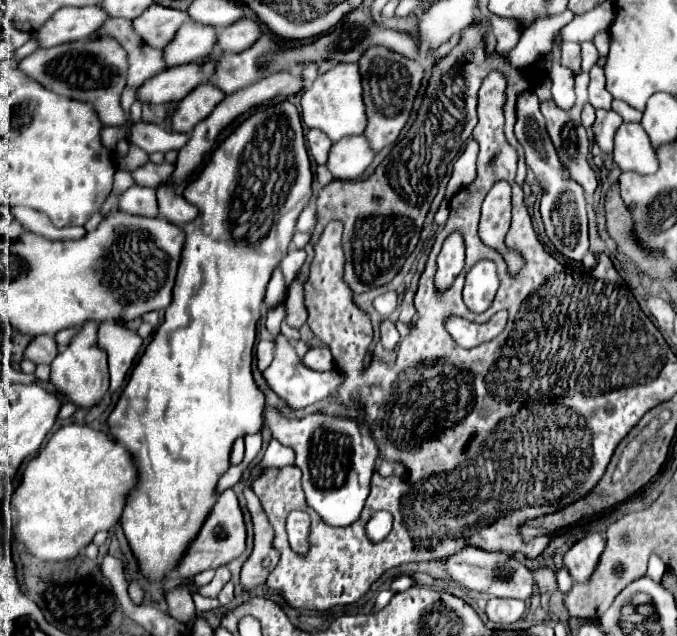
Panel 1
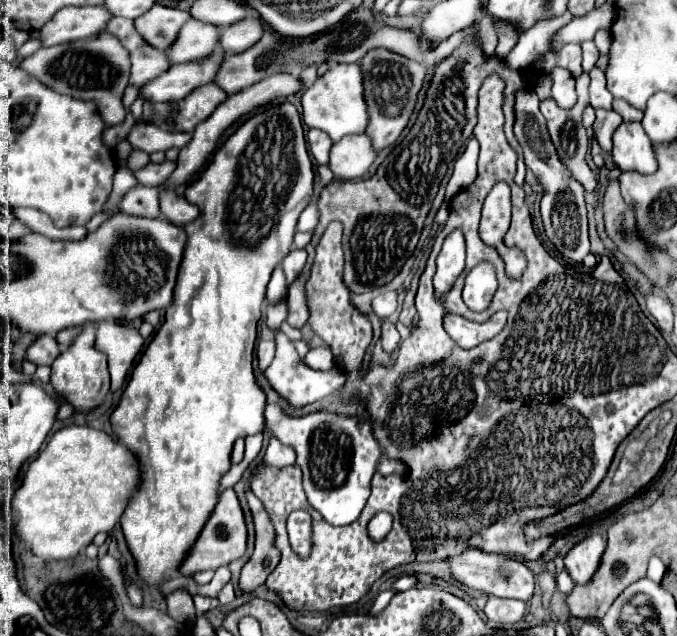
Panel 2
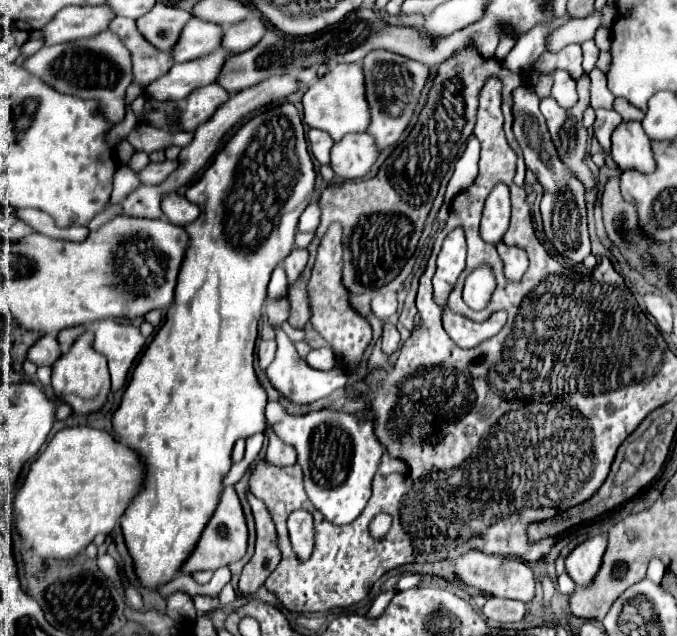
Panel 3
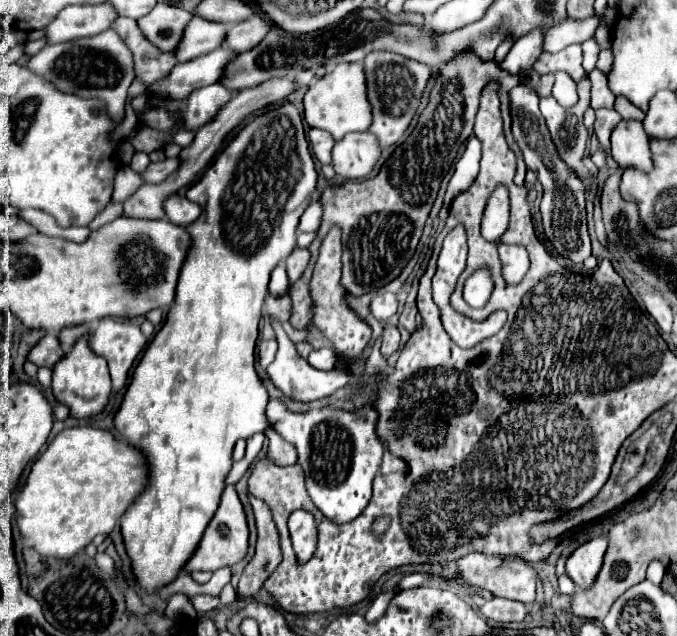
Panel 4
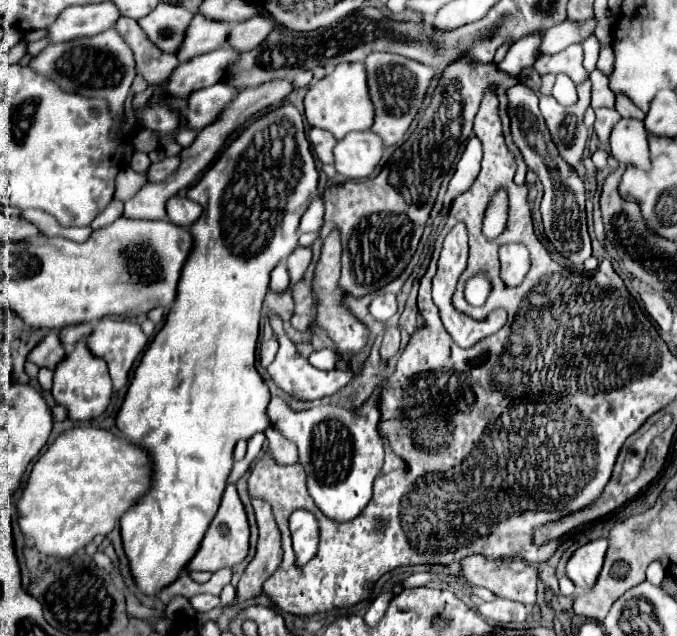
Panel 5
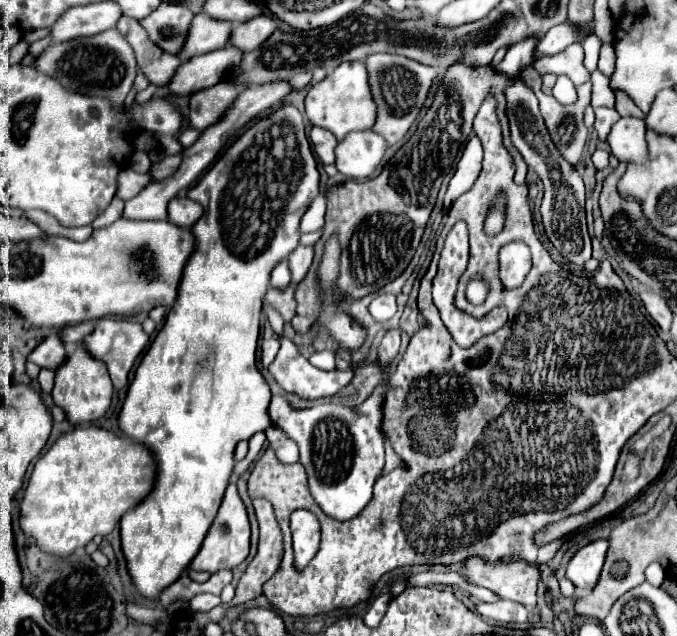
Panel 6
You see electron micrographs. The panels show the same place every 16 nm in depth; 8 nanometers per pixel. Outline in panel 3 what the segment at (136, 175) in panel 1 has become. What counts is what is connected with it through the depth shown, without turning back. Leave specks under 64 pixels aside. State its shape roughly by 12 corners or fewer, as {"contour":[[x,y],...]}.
{"contour":[[176,160],[148,164],[136,176],[142,184],[162,184],[174,170]]}

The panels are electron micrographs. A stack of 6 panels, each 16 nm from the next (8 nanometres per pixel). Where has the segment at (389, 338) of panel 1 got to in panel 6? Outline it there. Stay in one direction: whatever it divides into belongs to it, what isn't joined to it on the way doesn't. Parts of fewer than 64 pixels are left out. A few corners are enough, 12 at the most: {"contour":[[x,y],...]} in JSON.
{"contour":[[388,328],[378,348],[384,366],[399,354],[401,332]]}

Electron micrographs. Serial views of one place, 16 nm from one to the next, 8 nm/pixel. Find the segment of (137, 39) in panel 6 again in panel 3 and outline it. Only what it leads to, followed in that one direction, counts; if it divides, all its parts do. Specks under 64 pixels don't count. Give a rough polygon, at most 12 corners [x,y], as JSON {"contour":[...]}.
{"contour":[[114,18],[108,30],[132,54],[132,82],[148,84],[172,68],[134,20]]}

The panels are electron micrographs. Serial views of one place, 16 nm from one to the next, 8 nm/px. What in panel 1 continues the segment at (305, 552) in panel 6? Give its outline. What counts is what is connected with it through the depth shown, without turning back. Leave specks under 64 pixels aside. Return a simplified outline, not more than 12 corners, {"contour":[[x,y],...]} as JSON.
{"contour":[[292,512],[286,522],[294,552],[308,550],[308,514]]}

